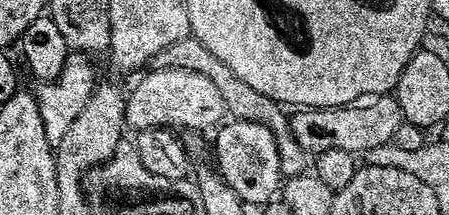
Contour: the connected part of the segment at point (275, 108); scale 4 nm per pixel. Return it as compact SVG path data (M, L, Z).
M192 35L186 37L169 49L167 53L163 53L158 58L156 65L160 69L194 71L196 75L202 75L204 79L210 79L216 85L217 90L220 91L220 95L224 95L226 112L231 118L237 119L239 122L247 121L248 123L263 125L272 133L279 147L282 172L287 178L300 177L307 172L306 160L308 160L308 154L295 141L287 110L278 102L268 99L268 95L260 95L260 91L252 91L252 87L248 87L248 83L244 83L244 79L236 76L231 69L224 67L224 63L220 63L220 59L216 59L216 55L212 55L212 51L208 51L208 47L204 47L204 43L200 43Z

